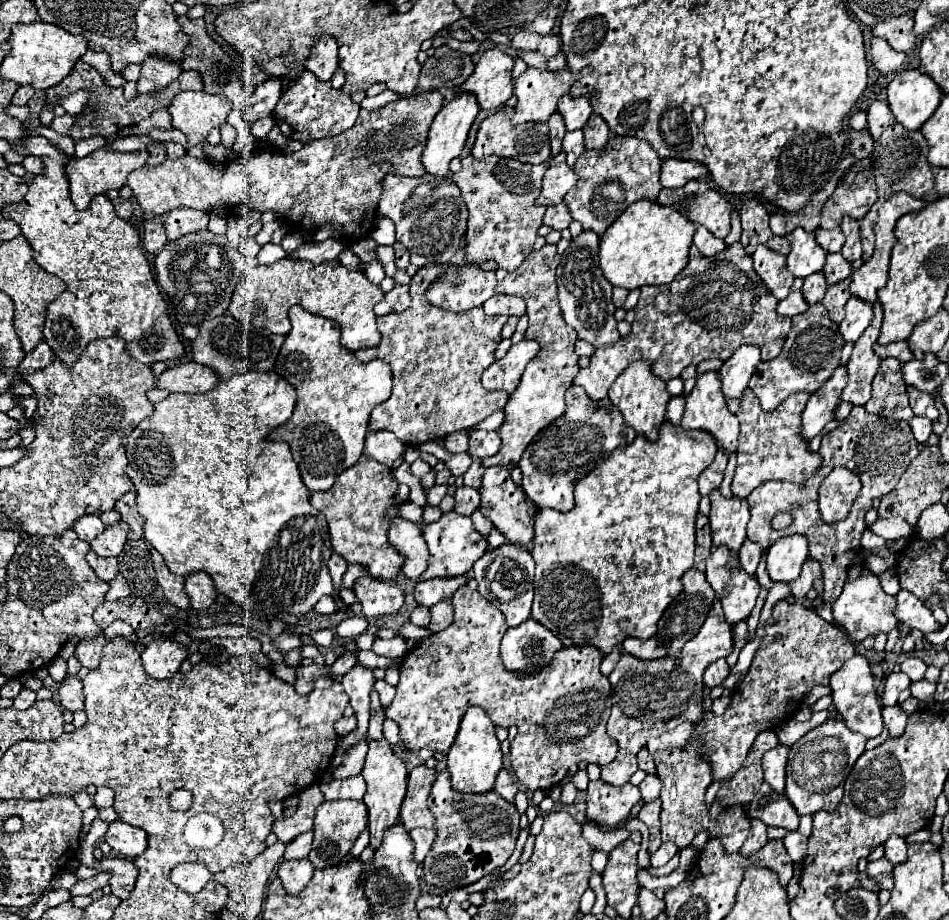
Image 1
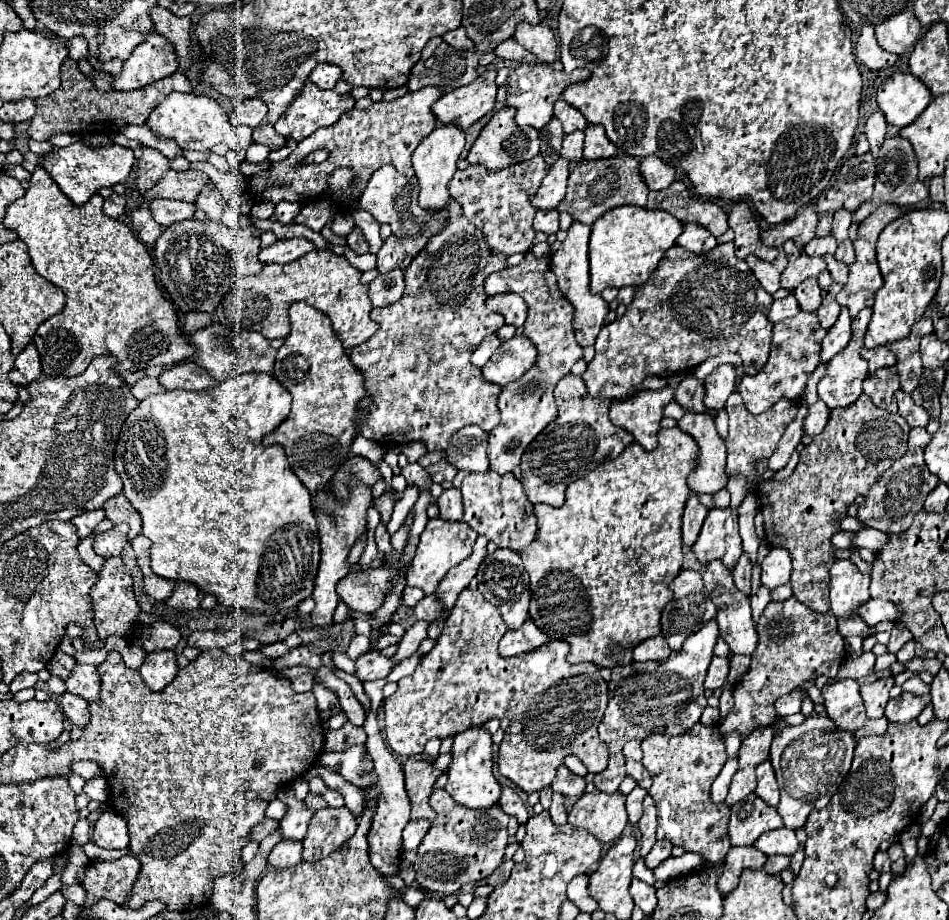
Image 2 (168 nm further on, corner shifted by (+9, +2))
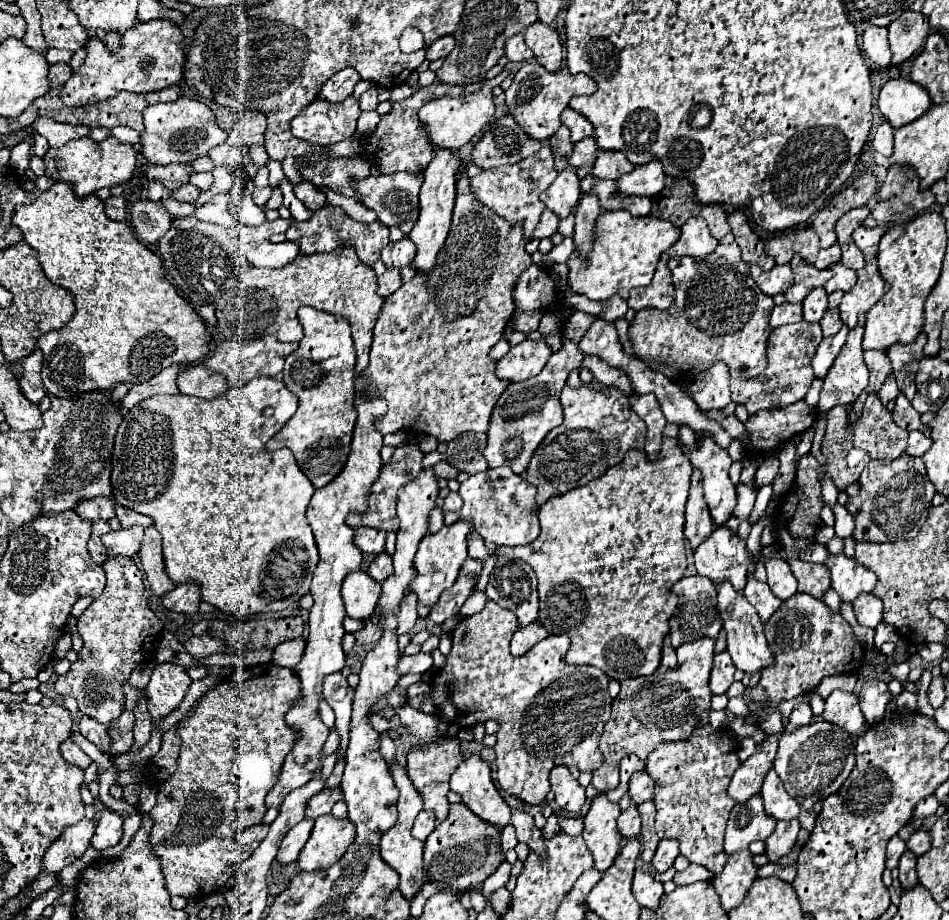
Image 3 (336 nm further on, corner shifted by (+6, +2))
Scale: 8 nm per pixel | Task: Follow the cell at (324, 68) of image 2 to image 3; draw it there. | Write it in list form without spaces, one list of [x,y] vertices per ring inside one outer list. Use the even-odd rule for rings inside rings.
[[[347,67],[335,73],[333,79],[329,79],[329,83],[325,83],[325,87],[321,89],[321,97],[329,103],[341,103],[343,99],[353,95],[353,89],[359,81],[361,81],[359,73],[353,67]]]

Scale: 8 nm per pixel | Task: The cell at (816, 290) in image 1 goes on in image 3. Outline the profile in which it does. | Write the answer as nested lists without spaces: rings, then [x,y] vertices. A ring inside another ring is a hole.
[[[819,287],[817,291],[811,291],[805,301],[803,301],[803,319],[809,323],[817,323],[823,313],[827,311],[827,293],[823,287]]]

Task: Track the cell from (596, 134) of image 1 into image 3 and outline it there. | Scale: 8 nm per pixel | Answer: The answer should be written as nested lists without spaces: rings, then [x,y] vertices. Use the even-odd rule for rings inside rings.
[[[601,151],[597,153],[597,161],[593,167],[593,175],[599,179],[619,179],[621,175],[633,171],[635,167],[627,161],[625,153],[621,151]]]

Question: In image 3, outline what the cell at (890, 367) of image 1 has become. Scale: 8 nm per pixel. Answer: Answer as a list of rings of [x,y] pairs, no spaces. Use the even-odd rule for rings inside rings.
[[[889,375],[889,379],[885,381],[885,385],[883,385],[883,387],[881,387],[881,391],[879,391],[879,399],[881,399],[881,403],[883,403],[889,411],[893,411],[893,405],[895,405],[897,395],[899,395],[897,383],[895,383],[893,375]]]

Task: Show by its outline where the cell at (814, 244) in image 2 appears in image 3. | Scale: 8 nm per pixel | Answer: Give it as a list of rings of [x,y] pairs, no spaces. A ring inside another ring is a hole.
[[[835,243],[833,247],[819,251],[817,261],[815,261],[815,267],[817,267],[817,269],[829,269],[831,265],[839,263],[839,259],[841,259],[841,249],[839,249],[839,245]]]

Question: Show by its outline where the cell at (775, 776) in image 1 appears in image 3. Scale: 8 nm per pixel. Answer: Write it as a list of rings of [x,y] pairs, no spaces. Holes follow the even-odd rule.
[[[771,769],[765,777],[761,797],[765,803],[765,813],[777,821],[789,821],[799,815],[799,803],[785,791],[775,769]]]

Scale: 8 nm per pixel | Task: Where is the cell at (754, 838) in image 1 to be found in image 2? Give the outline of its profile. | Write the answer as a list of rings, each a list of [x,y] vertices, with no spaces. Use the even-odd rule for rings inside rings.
[[[754,845],[750,847],[730,847],[726,861],[724,861],[724,873],[718,879],[718,889],[722,891],[722,895],[728,895],[736,885],[738,885],[738,877],[744,869],[760,869],[762,863],[766,861],[766,855],[756,849]]]

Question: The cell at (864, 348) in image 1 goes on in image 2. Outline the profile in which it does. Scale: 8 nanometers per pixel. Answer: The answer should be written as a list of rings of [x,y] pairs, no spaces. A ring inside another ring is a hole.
[[[862,309],[854,321],[852,321],[852,327],[854,327],[854,333],[852,333],[852,339],[850,343],[846,345],[846,349],[842,349],[838,355],[834,355],[834,359],[830,359],[828,363],[828,371],[826,375],[820,379],[818,383],[818,397],[830,407],[830,409],[838,409],[838,407],[848,407],[852,405],[860,395],[862,395],[862,381],[864,377],[868,375],[868,363],[860,357],[860,349],[864,345],[864,335],[866,335],[866,329],[870,325],[870,317],[872,317],[872,309]]]

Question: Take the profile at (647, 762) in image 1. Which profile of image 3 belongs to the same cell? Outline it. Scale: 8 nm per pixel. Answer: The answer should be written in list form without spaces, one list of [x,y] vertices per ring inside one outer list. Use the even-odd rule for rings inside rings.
[[[645,771],[633,773],[633,777],[629,781],[629,795],[635,805],[639,805],[643,801],[653,801],[653,789],[655,789],[655,783]]]

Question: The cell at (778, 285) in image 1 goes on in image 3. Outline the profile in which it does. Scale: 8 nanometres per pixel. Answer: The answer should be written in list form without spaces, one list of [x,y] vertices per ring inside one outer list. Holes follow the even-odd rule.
[[[775,265],[771,271],[761,271],[759,267],[751,267],[751,275],[765,295],[775,297],[777,293],[785,293],[793,285],[793,271],[789,265]]]

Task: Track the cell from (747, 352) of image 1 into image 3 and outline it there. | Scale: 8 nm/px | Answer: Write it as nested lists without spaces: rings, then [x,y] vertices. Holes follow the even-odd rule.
[[[715,363],[713,367],[701,371],[685,387],[685,391],[697,403],[699,411],[723,409],[723,407],[727,407],[731,403],[729,379],[731,377],[729,377],[729,369],[725,367],[725,363]]]

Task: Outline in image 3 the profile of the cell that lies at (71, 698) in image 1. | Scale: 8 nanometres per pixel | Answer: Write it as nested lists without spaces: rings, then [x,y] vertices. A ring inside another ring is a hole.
[[[83,715],[81,721],[79,721],[79,733],[81,733],[87,741],[95,743],[103,755],[113,757],[113,755],[109,753],[109,751],[111,751],[111,749],[109,749],[109,747],[111,747],[111,741],[109,741],[109,733],[107,733],[107,727],[105,727],[105,725],[101,725],[101,723],[97,723],[95,719],[89,719],[87,715]]]

